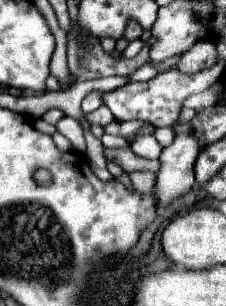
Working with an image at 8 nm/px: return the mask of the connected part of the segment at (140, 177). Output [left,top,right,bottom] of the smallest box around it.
[131,172,156,192]

